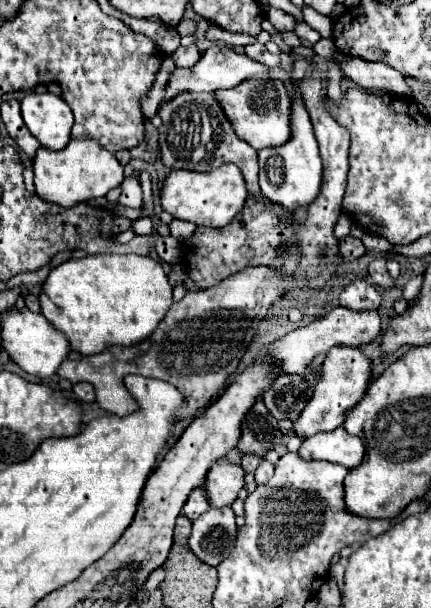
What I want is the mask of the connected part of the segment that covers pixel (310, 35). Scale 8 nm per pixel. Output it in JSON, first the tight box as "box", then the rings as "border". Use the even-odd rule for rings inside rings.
{"box":[294,22,321,44],"border":[[[296,22],[294,32],[303,40],[303,44],[315,44],[321,38],[320,34],[314,28],[310,28],[306,22]]]}

